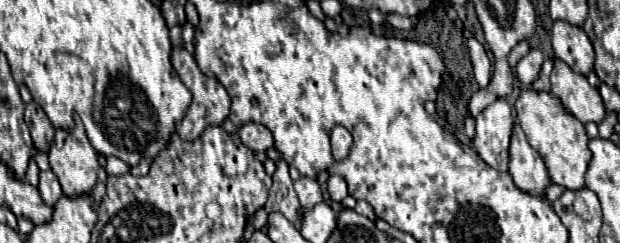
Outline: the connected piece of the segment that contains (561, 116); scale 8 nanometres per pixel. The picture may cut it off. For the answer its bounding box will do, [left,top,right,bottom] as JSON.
[516,89,592,191]

